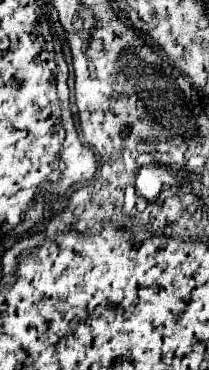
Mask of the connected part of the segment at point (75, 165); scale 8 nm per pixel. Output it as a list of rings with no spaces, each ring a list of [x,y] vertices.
[[[67,105],[63,107],[63,125],[67,129],[65,141],[63,141],[61,151],[59,151],[59,157],[65,163],[63,177],[69,177],[73,183],[75,181],[89,181],[93,178],[95,169],[97,169],[95,155],[93,155],[91,149],[81,145],[77,131],[75,131],[75,125],[73,125],[71,109]]]

